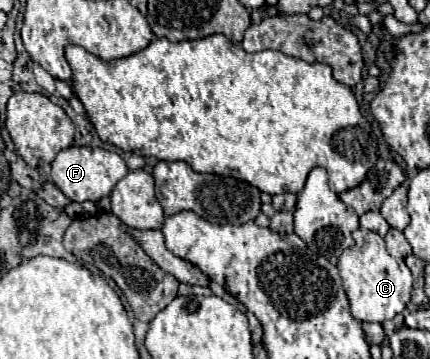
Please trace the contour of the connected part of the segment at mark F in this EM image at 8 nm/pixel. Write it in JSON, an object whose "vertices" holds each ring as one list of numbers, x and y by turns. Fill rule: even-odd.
{"vertices":[[69,147,63,149,55,161,51,163,53,171,53,183,65,193,65,197,69,197,71,201,93,201,97,203,103,197,109,197,115,183,125,177,129,173,127,163,123,161,121,155,117,155,115,151,105,151,105,149,91,149,91,147]]}

